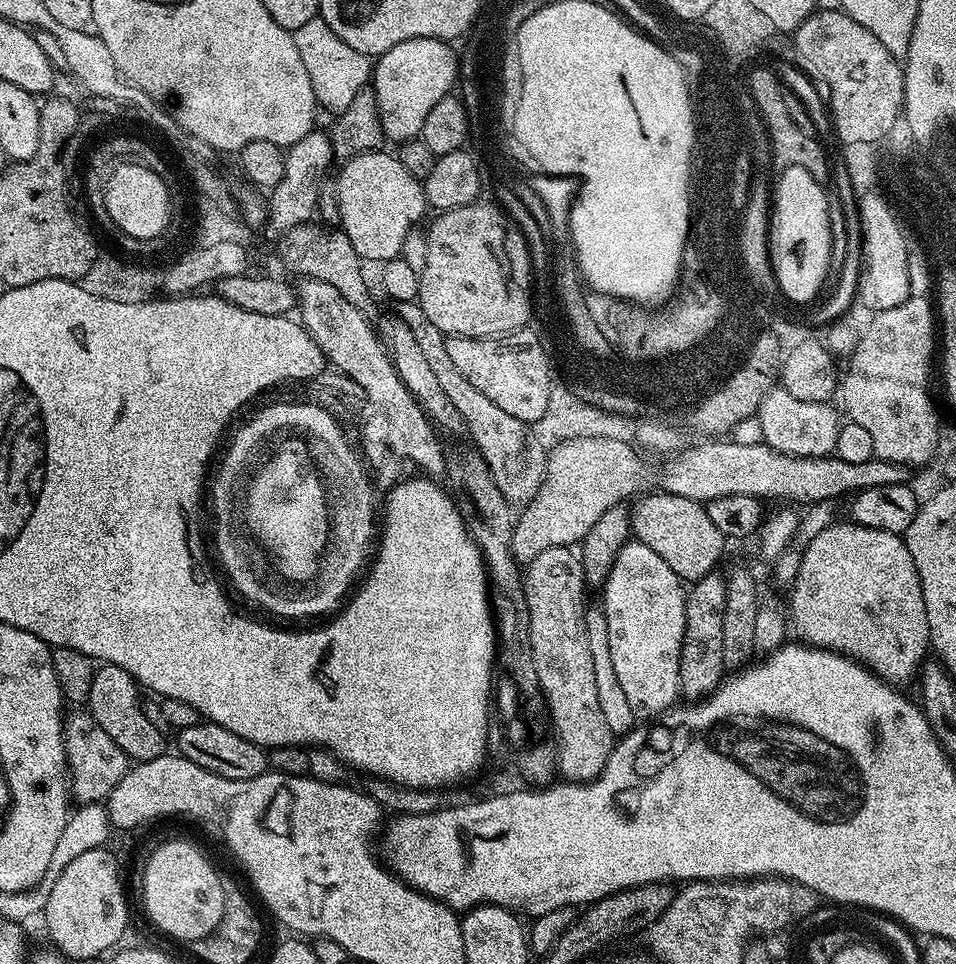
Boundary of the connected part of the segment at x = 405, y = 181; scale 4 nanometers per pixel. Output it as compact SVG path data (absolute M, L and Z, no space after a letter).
M388 150L358 154L339 167L334 189L336 208L340 211L338 224L346 238L350 238L350 246L354 246L364 262L397 259L402 242L406 242L406 234L414 231L424 211L429 211L423 183L402 166L399 155L392 153L391 156Z

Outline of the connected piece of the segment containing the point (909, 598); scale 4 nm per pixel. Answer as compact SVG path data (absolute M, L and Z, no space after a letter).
M834 522L822 533L815 536L803 547L800 556L800 569L795 580L790 585L792 591L792 604L790 603L790 624L801 641L807 642L813 648L828 648L831 652L843 652L845 656L851 656L854 660L859 660L864 667L871 672L881 676L893 686L904 686L907 680L915 681L930 652L930 637L928 634L928 623L926 622L926 602L922 598L922 582L918 578L918 566L914 566L914 558L910 558L909 547L906 546L903 537L899 533L878 530L874 527L864 527L861 524L851 522Z

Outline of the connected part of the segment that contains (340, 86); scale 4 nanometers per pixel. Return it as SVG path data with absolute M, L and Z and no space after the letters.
M319 16L310 18L306 26L298 26L292 32L294 46L298 46L298 54L306 66L306 74L310 74L310 86L314 86L314 98L321 109L331 114L339 114L350 106L358 95L358 90L369 87L373 61L366 54L358 54L354 46L346 46L330 26Z

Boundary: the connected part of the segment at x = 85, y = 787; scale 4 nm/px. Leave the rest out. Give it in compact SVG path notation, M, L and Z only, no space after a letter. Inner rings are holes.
M84 710L67 717L64 725L64 745L68 751L68 770L70 773L70 788L74 793L77 805L94 804L107 801L108 795L122 782L122 778L128 773L130 761L128 755L98 726L98 722Z

